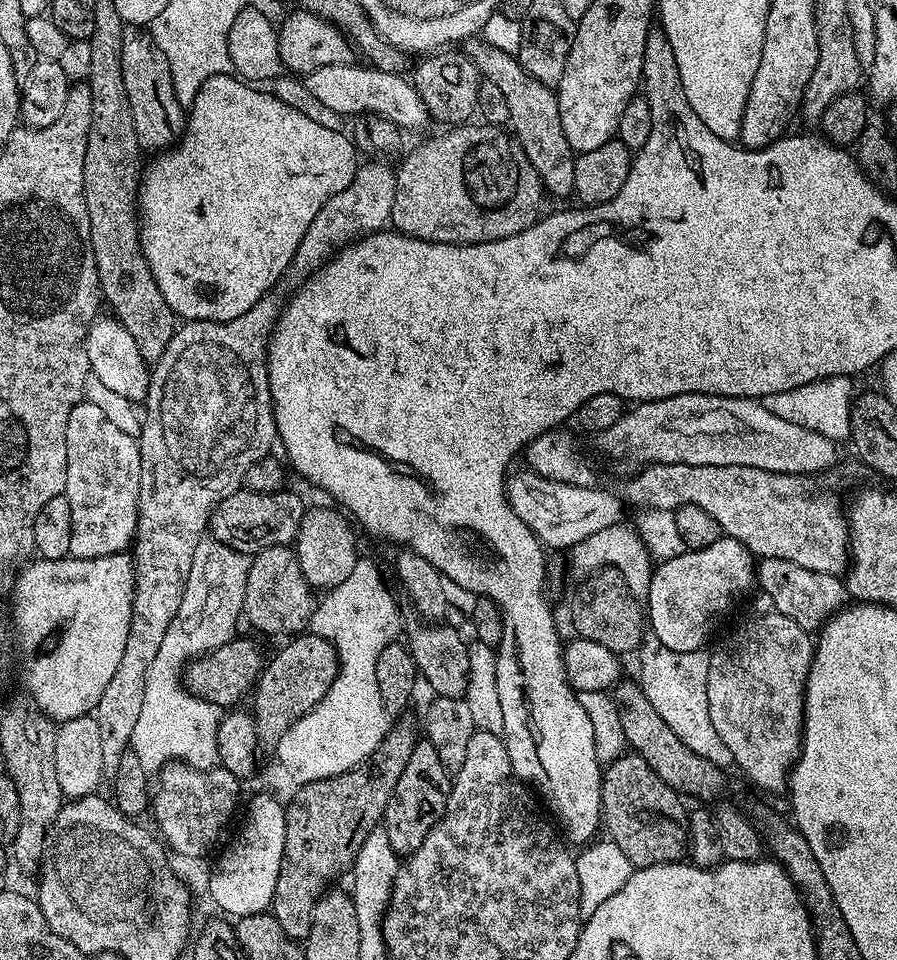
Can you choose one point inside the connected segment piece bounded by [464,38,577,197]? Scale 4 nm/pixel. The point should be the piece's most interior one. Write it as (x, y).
(534, 112)

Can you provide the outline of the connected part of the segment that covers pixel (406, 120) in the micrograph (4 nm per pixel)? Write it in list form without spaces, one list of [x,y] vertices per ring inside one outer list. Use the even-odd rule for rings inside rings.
[[[327,64],[307,73],[306,83],[310,94],[314,94],[314,98],[319,98],[326,106],[330,106],[330,110],[338,110],[342,118],[355,118],[361,114],[381,116],[394,122],[401,130],[420,128],[424,123],[429,123],[426,106],[418,94],[415,83],[407,75],[384,72],[380,68],[361,64]]]

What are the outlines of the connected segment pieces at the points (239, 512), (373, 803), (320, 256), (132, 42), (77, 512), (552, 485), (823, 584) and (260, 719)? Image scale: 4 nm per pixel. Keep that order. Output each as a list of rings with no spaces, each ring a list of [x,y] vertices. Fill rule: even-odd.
[[[237,490],[224,497],[212,511],[210,536],[245,554],[255,554],[276,545],[291,545],[296,539],[305,511],[306,504],[288,490],[272,493]]]
[[[403,720],[389,727],[380,745],[356,768],[341,776],[299,785],[292,801],[287,801],[284,857],[270,912],[291,940],[307,941],[314,906],[335,885],[332,883],[352,868],[366,836],[381,827],[394,786],[398,786],[398,778],[402,778],[402,770],[406,770],[418,742],[417,725],[415,728]]]
[[[379,159],[369,160],[372,160],[369,164],[361,163],[357,167],[354,178],[350,182],[350,186],[346,186],[346,190],[342,190],[325,200],[322,210],[318,210],[318,214],[314,214],[314,222],[310,222],[310,226],[307,228],[286,273],[286,280],[289,280],[292,286],[303,284],[321,264],[331,260],[342,248],[353,243],[354,238],[359,238],[369,232],[379,231],[391,221],[394,210],[394,194],[396,193],[395,171],[391,167],[388,169],[386,165],[379,164],[376,161]]]
[[[125,27],[122,34],[122,79],[126,81],[126,94],[130,98],[130,114],[134,114],[134,130],[140,139],[141,149],[148,154],[159,154],[171,148],[184,135],[186,108],[176,97],[166,54],[162,54],[162,50],[154,42],[152,33],[147,27]]]
[[[82,402],[70,410],[70,422],[66,422],[66,486],[62,494],[66,498],[66,502],[70,502],[69,556],[75,556],[77,560],[102,558],[106,554],[118,554],[125,551],[135,541],[136,523],[138,522],[138,498],[140,497],[140,446],[133,433],[114,426],[114,422],[110,422],[110,418],[106,418],[102,406]]]
[[[531,470],[513,471],[505,479],[505,492],[518,518],[526,523],[541,544],[547,549],[569,550],[595,533],[619,523],[622,517],[623,499],[600,488],[578,487],[542,478]]]
[[[786,558],[760,560],[756,578],[759,591],[768,596],[770,602],[774,602],[774,606],[786,614],[786,618],[794,618],[794,622],[798,622],[798,626],[810,634],[815,633],[824,621],[835,616],[850,600],[847,583],[840,576],[806,570],[806,566],[794,566],[794,562],[786,562]]]
[[[309,631],[293,635],[287,642],[285,648],[277,650],[273,660],[265,663],[254,685],[256,701],[250,708],[256,718],[256,739],[261,745],[277,745],[292,724],[318,706],[340,669],[334,646],[326,638]]]

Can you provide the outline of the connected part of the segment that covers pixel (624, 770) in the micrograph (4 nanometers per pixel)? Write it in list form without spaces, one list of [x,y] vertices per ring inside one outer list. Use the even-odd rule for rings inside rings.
[[[625,754],[603,769],[600,782],[602,828],[607,839],[614,841],[618,850],[630,859],[633,869],[685,859],[689,829],[683,802],[681,793],[666,786],[666,782],[646,766],[646,758]]]

